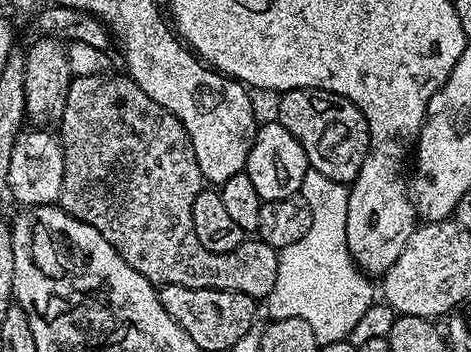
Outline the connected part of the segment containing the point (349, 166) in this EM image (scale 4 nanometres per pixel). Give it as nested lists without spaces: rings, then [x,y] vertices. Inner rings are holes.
[[[287,89],[279,97],[276,119],[304,147],[307,166],[333,181],[353,183],[370,150],[368,123],[360,107],[323,89]]]

